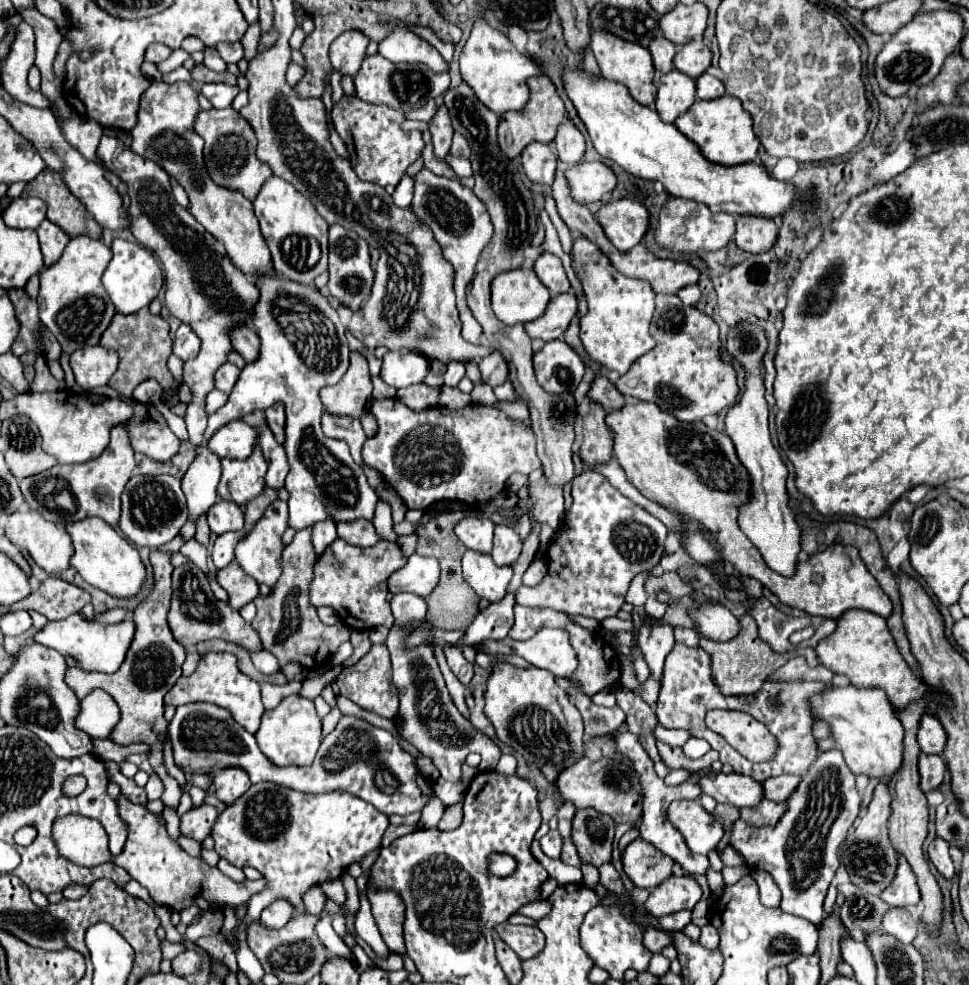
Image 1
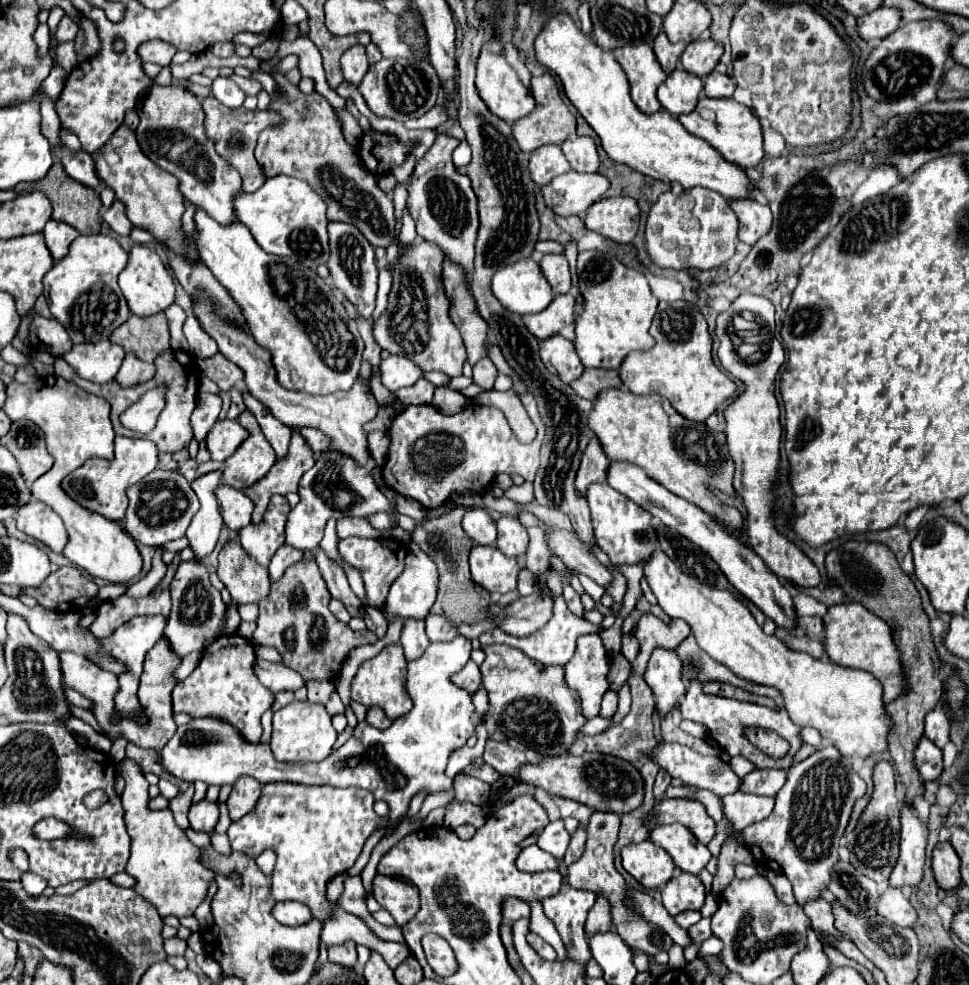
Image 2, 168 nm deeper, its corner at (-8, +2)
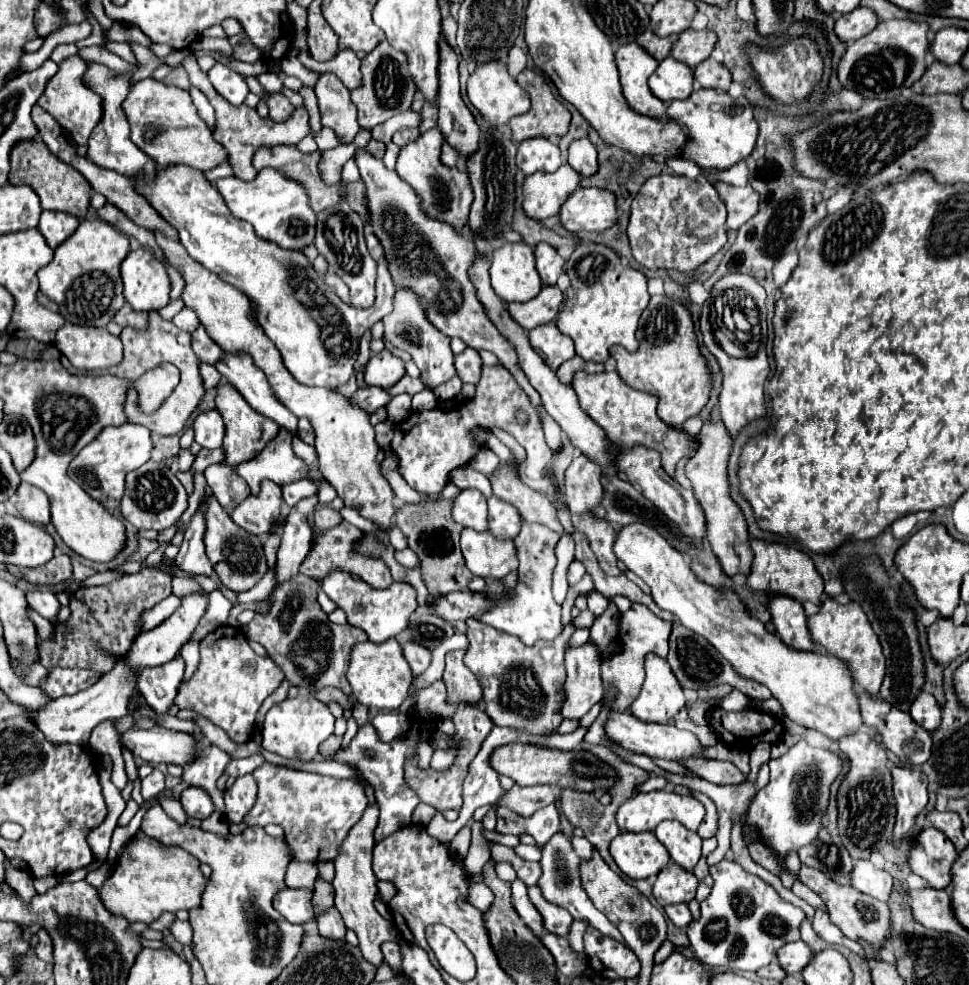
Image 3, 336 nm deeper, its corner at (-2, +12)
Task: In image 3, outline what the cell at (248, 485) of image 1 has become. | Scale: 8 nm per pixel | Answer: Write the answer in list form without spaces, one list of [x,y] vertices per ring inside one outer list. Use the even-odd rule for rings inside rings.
[[[229,383],[217,385],[217,397],[215,397],[215,405],[217,411],[221,413],[223,421],[225,421],[225,439],[223,439],[223,449],[225,449],[225,463],[231,467],[237,467],[243,461],[253,459],[265,445],[267,441],[271,441],[275,437],[275,433],[279,431],[279,425],[275,425],[275,421],[263,417],[261,413],[255,413],[249,403],[243,399],[243,395]]]

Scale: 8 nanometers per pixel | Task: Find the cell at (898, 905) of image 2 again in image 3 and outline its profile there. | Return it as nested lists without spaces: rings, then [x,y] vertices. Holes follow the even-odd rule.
[[[861,859],[855,861],[851,869],[851,885],[861,893],[867,893],[879,901],[887,901],[887,897],[891,895],[893,879],[889,873],[877,869],[871,861]]]

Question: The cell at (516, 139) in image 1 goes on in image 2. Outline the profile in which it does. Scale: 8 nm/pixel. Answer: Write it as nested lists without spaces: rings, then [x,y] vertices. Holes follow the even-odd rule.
[[[549,73],[531,79],[531,93],[537,99],[537,107],[533,109],[533,113],[529,113],[521,121],[513,123],[513,135],[515,135],[521,151],[525,151],[525,153],[531,153],[537,147],[547,145],[547,143],[561,145],[569,135],[575,133],[575,115],[569,111],[569,107],[561,99],[559,87]]]

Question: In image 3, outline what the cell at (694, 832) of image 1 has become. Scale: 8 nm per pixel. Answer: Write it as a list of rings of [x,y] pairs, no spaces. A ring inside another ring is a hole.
[[[649,791],[649,793],[637,793],[633,795],[631,799],[627,799],[615,819],[617,819],[617,825],[621,831],[653,831],[661,821],[665,819],[677,819],[683,827],[691,829],[691,831],[697,831],[699,823],[703,821],[705,817],[705,807],[695,799],[695,797],[689,797],[689,795],[679,795],[679,793],[673,793],[673,791]]]

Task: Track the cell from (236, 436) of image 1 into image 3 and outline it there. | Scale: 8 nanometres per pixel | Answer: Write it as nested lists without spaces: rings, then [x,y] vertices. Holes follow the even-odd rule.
[[[211,409],[211,411],[199,413],[193,423],[193,431],[195,431],[195,441],[201,447],[205,447],[205,449],[221,447],[221,441],[225,435],[225,425],[223,425],[219,411]]]

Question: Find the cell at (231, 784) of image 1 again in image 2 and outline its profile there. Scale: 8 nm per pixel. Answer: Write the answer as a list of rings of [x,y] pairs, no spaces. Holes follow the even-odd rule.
[[[247,775],[237,779],[237,783],[233,783],[231,795],[227,799],[231,821],[237,821],[243,815],[247,815],[255,807],[259,795],[261,795],[261,783],[257,779],[247,777]]]

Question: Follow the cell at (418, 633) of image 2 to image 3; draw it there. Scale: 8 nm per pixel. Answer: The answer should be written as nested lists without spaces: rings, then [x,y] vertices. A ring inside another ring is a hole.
[[[403,643],[403,655],[413,671],[413,675],[421,675],[431,665],[431,653],[417,643]]]

